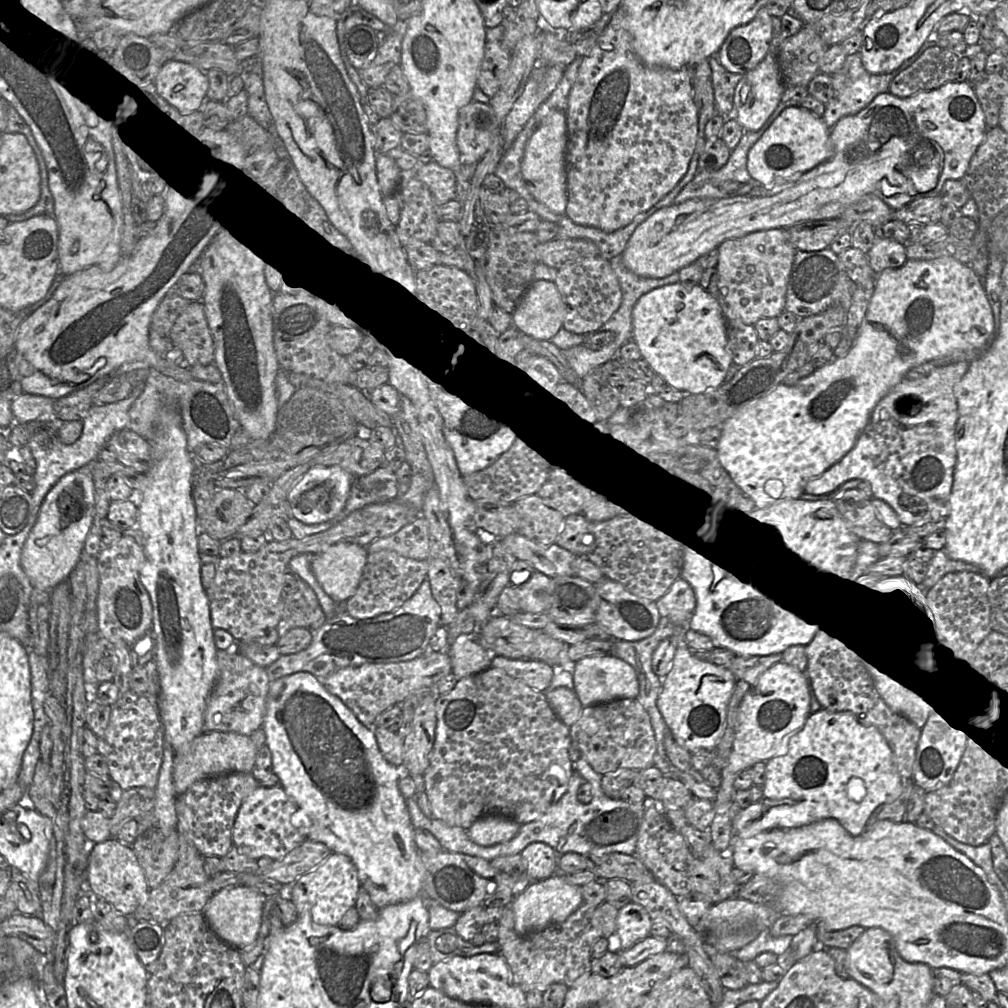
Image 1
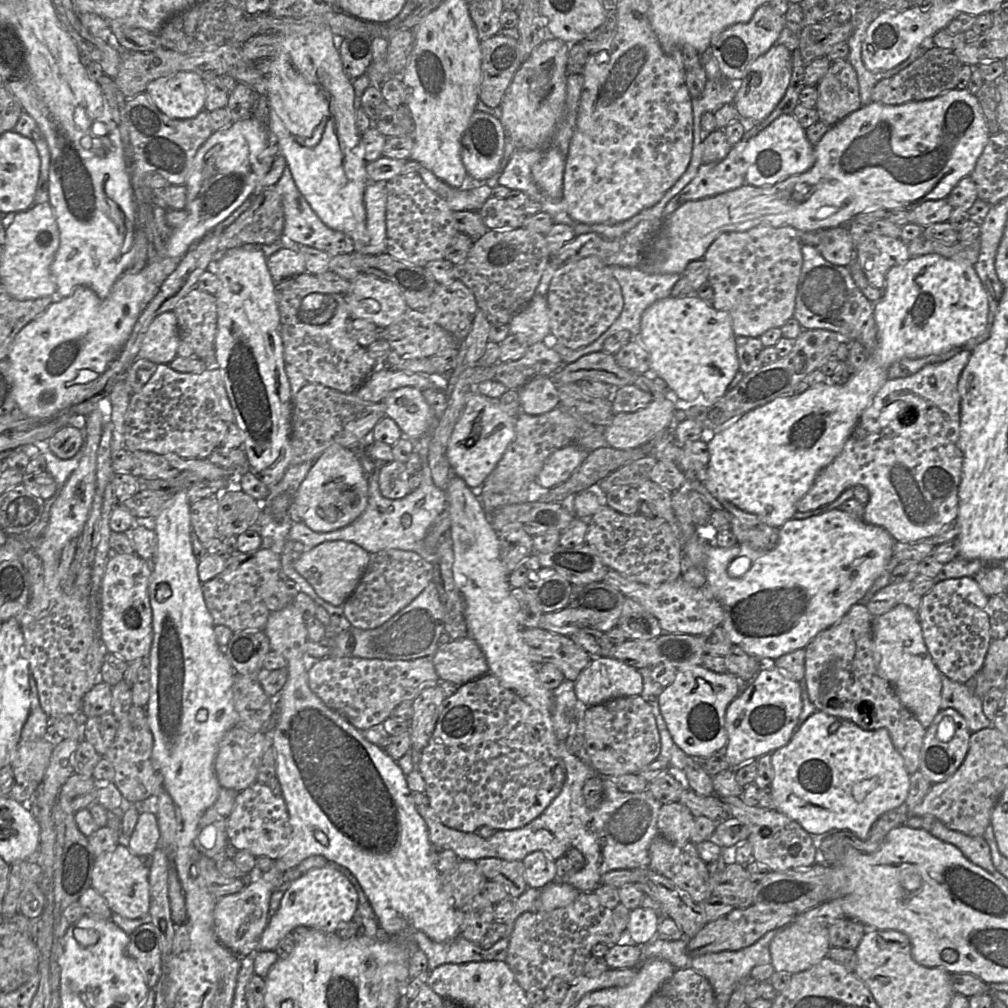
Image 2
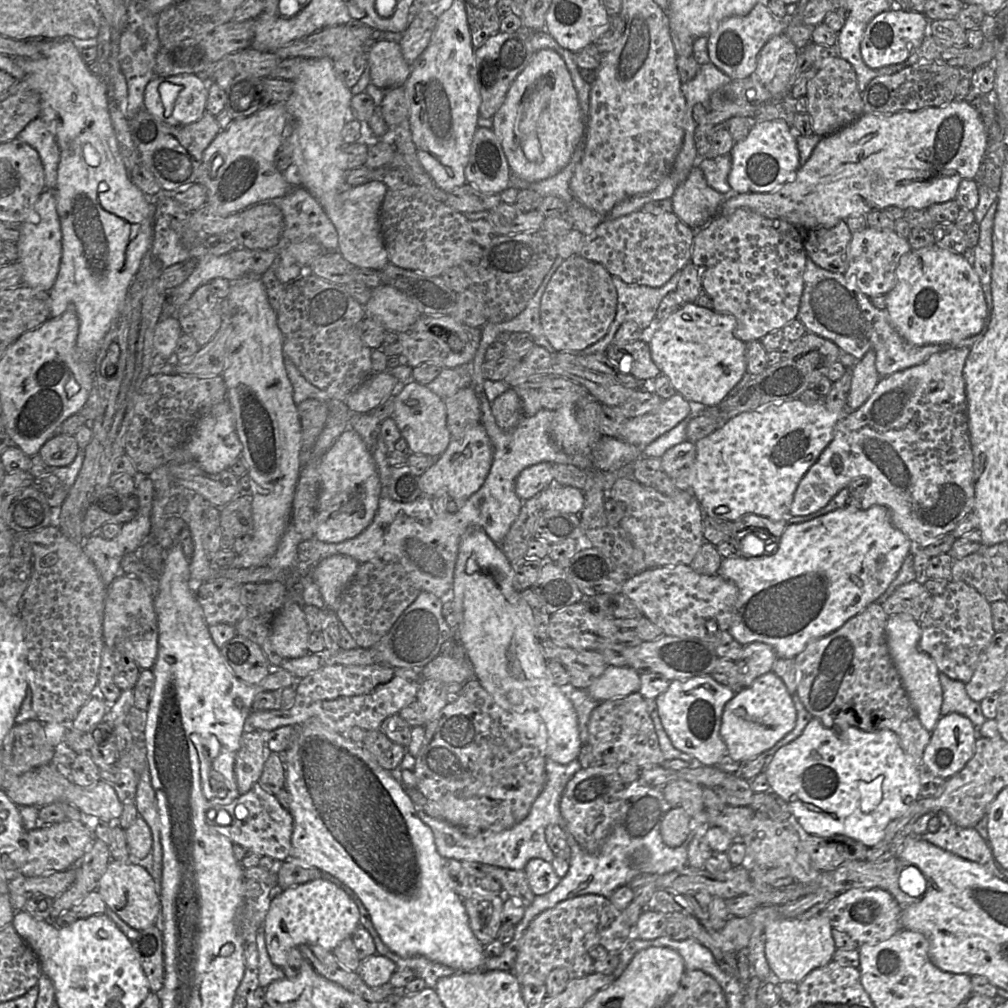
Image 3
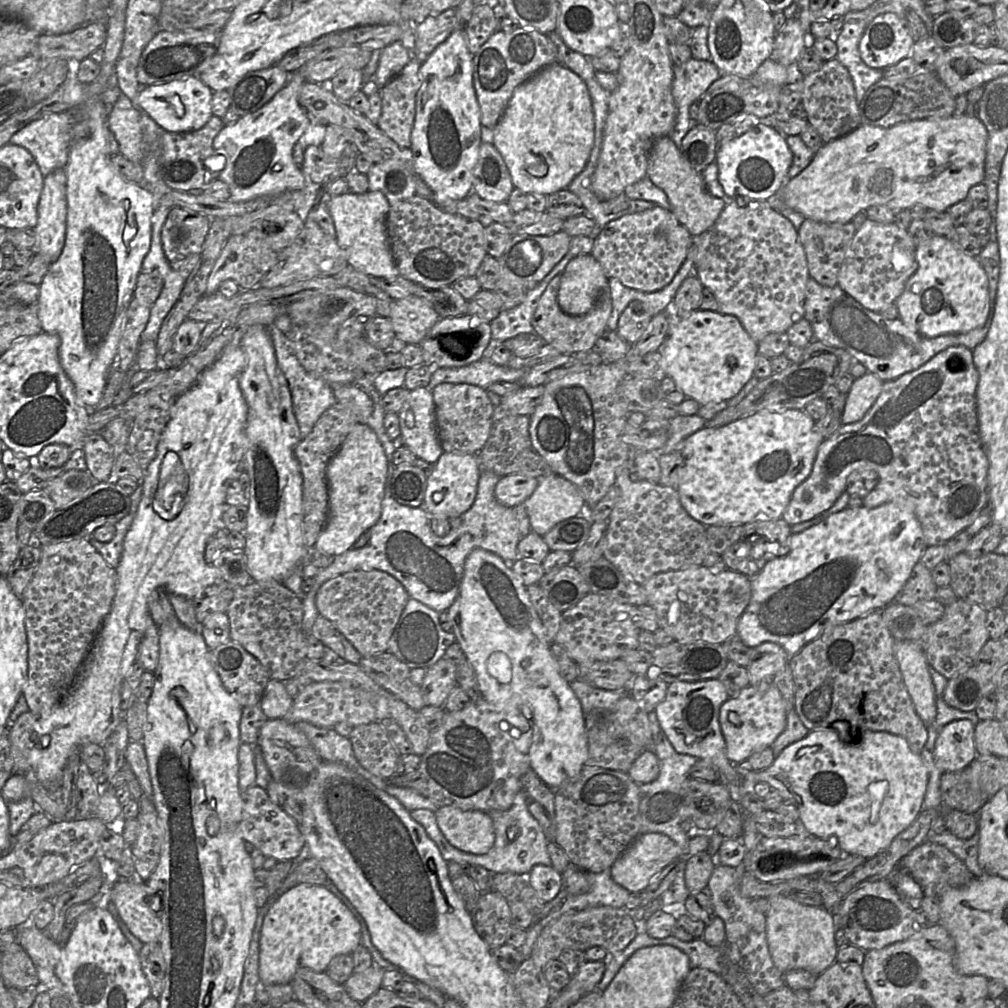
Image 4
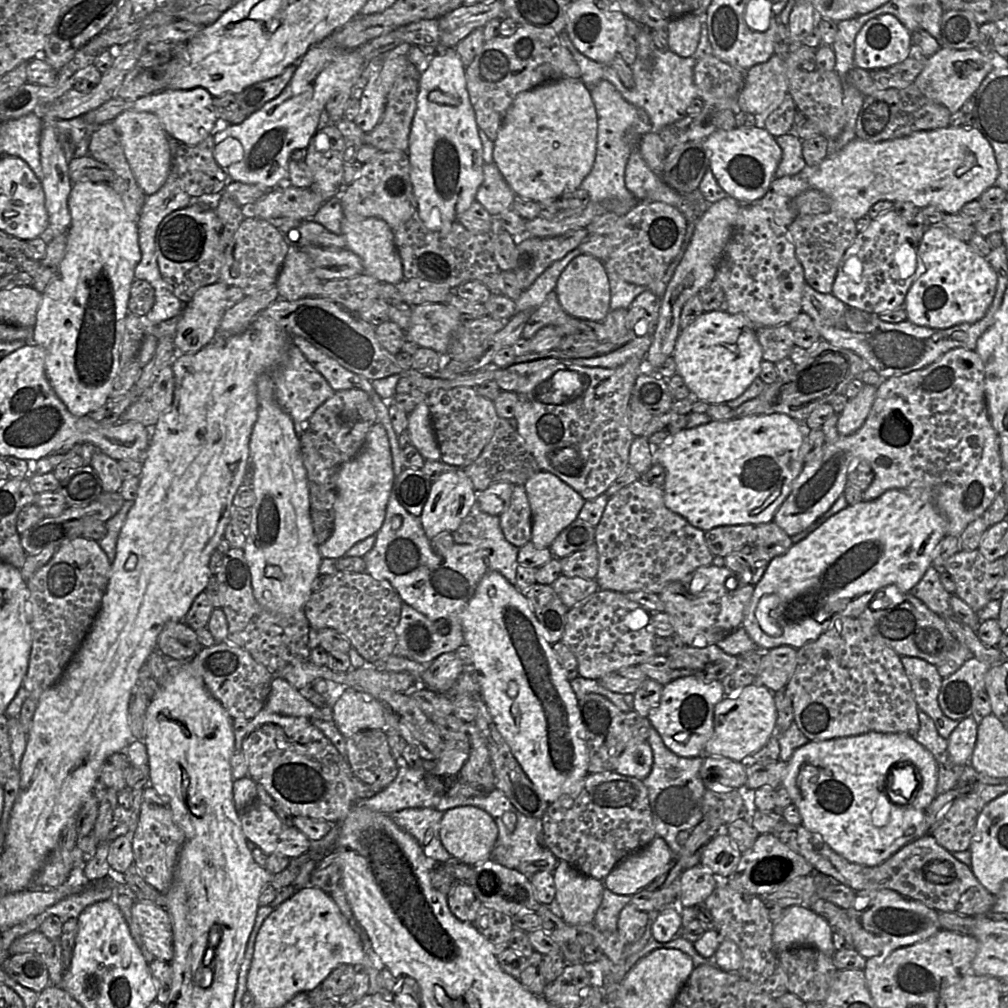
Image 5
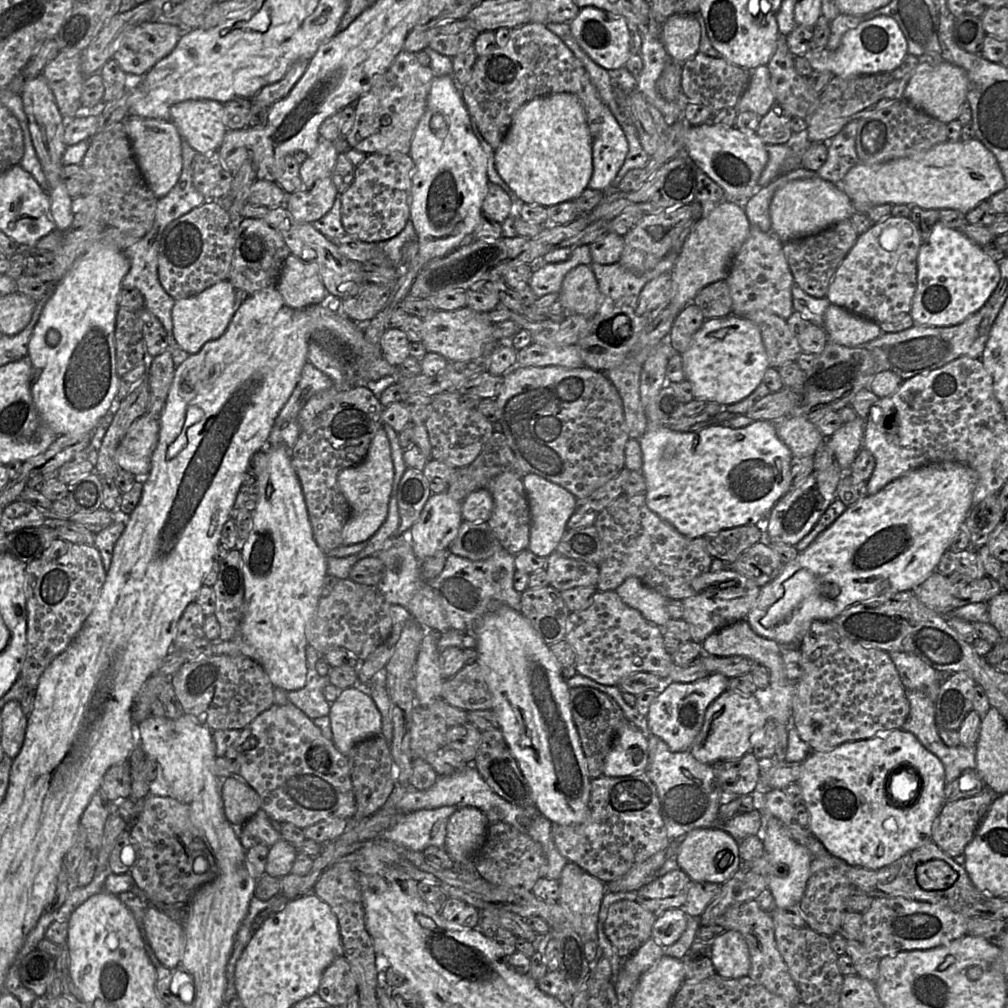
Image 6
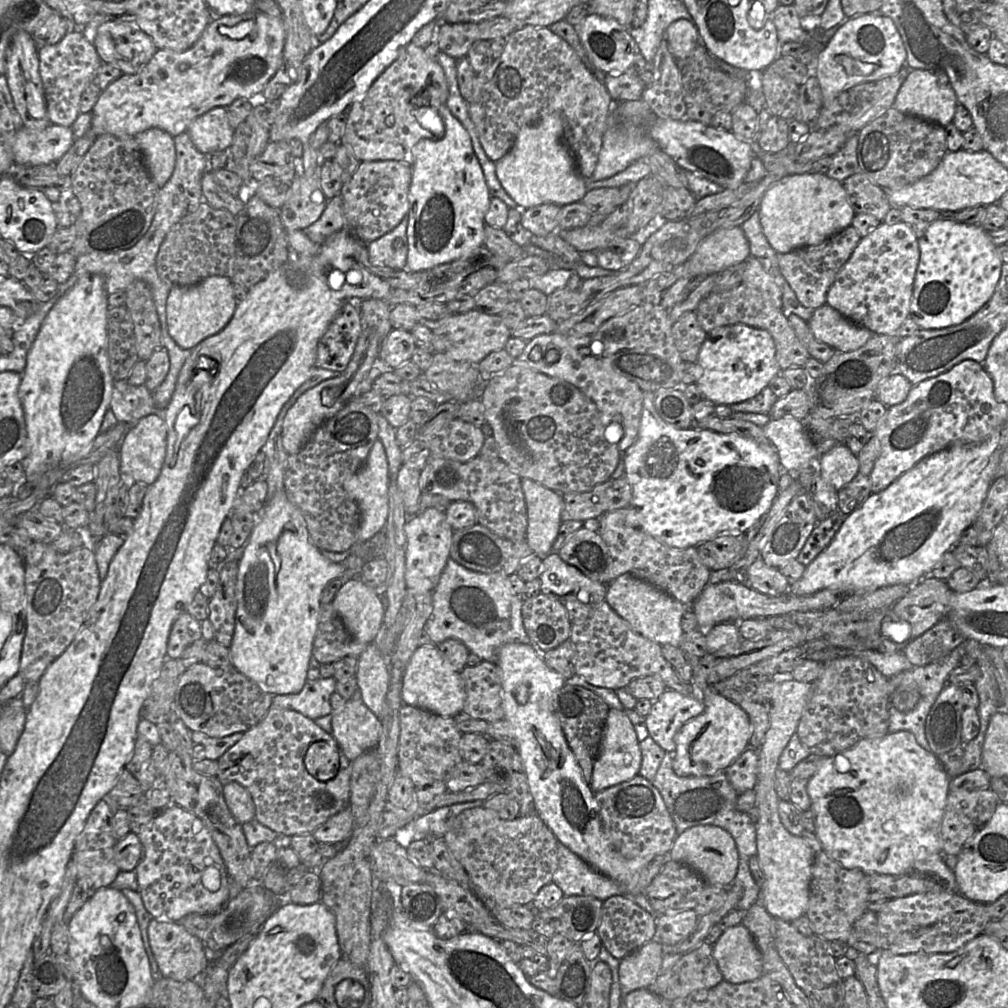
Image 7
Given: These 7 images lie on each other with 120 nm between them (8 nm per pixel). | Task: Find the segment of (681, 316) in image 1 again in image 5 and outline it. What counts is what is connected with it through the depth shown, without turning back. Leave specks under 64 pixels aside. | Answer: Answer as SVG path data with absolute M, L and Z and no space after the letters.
M727 311L703 312L693 324L680 330L673 358L676 362L676 374L680 375L691 394L708 404L724 404L742 395L761 371L762 347L757 338L757 329L747 317L730 314Z

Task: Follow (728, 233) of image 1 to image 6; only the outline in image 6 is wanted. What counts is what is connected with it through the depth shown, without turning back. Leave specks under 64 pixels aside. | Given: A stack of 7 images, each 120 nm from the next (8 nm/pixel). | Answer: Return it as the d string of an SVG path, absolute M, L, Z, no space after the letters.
M976 138L955 142L947 140L925 152L884 163L867 165L858 162L835 184L848 195L855 212L866 214L870 207L885 203L918 206L923 209L953 209L965 214L1007 187L996 157Z

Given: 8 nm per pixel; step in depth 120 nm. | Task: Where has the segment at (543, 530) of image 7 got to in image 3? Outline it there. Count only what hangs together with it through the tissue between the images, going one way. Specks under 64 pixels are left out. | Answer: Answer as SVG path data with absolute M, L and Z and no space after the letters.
M552 483L540 492L539 501L542 510L580 515L585 505L585 495L573 486Z

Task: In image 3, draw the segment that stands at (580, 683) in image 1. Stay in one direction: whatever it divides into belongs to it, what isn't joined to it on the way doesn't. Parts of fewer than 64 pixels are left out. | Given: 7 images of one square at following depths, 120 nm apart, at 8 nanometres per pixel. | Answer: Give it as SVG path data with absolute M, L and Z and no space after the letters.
M608 665L586 690L593 699L604 702L616 697L626 697L638 692L639 688L640 674L633 668Z

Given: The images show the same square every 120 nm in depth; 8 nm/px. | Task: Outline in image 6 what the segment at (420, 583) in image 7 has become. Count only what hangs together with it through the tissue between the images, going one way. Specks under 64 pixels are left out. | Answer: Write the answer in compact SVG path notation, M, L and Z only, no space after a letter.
M446 491L432 493L409 530L409 540L418 561L448 550L462 521L461 501L453 499Z

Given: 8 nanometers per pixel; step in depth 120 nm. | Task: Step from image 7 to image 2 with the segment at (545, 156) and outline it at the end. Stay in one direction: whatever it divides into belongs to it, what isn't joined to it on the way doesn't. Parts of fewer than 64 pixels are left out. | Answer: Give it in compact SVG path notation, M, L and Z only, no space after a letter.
M553 38L540 44L514 74L499 105L499 119L515 149L545 149L552 144L566 105L569 44Z

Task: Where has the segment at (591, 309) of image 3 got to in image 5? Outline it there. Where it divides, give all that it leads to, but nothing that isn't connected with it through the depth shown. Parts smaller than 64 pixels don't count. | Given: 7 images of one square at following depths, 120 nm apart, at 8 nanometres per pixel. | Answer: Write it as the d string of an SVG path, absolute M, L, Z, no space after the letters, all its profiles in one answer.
M556 290L550 292L538 309L534 310L523 329L522 336L530 340L541 328L556 326L565 336L581 334L579 324L581 320L569 315L560 305Z

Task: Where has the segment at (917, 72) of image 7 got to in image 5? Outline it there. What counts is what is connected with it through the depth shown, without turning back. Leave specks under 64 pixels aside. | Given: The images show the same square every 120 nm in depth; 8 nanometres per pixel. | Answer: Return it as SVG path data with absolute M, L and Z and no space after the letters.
M940 48L928 58L914 84L925 96L945 106L952 114L959 111L969 97L974 96L984 78L994 68L992 59L993 53L984 54L978 49Z

